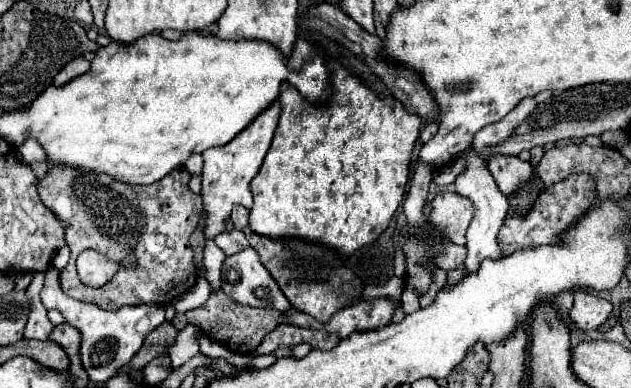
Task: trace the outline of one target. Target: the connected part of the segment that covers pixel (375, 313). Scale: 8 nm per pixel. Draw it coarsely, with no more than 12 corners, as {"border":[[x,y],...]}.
{"border":[[393,299],[359,301],[327,325],[345,339],[391,323]]}

